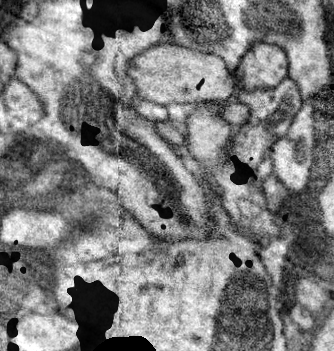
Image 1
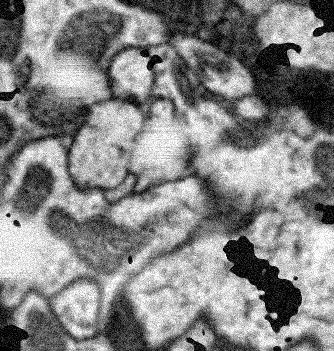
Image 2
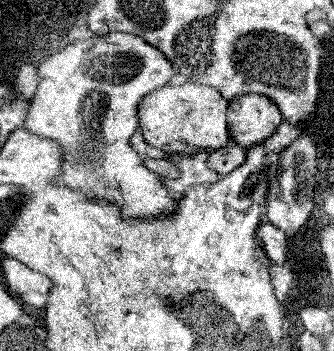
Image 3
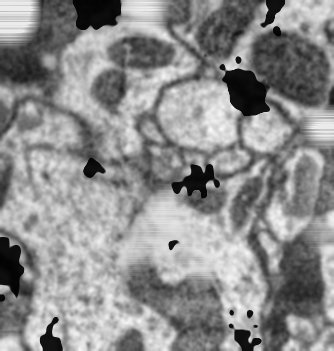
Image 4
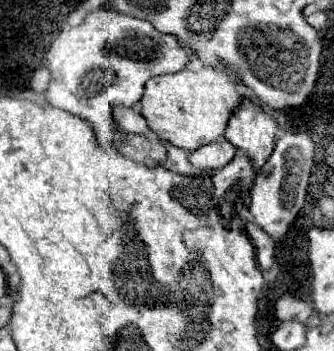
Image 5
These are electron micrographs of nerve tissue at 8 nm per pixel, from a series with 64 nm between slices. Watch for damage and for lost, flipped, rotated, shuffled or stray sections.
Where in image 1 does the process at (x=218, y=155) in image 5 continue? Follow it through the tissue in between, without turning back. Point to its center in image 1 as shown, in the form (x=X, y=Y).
(x=238, y=114)

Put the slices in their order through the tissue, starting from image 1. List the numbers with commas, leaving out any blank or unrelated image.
1, 2, 3, 4, 5

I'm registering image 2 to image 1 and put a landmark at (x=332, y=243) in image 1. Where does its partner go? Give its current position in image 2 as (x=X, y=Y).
(x=315, y=66)

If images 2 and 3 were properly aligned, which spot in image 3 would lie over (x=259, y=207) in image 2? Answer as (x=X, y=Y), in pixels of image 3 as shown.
(x=185, y=284)

